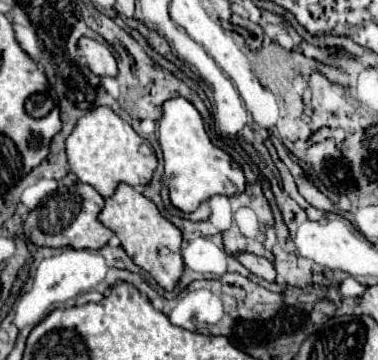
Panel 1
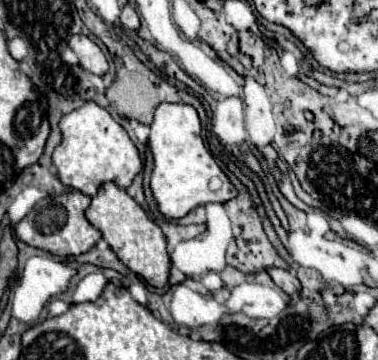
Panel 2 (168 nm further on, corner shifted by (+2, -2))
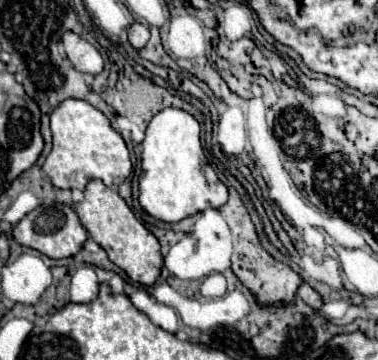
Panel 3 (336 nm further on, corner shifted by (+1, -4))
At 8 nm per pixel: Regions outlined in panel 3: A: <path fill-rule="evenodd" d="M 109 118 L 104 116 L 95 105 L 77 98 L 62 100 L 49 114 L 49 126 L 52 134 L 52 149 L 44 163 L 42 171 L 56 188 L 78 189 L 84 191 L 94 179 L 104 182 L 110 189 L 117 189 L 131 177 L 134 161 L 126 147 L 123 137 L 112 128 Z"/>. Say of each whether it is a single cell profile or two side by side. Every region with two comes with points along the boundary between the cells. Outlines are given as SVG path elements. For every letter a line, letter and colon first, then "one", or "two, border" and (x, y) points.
A: one

